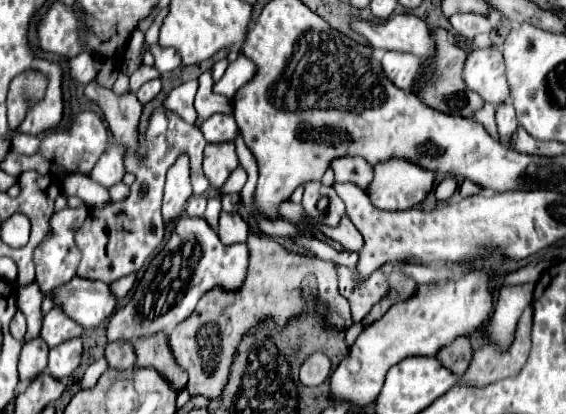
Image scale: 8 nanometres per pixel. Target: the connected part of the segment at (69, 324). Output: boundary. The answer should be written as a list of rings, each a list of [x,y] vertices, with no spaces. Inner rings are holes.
[[[53,308],[43,318],[43,326],[41,326],[39,336],[47,342],[49,348],[55,348],[57,344],[61,344],[65,340],[71,340],[71,338],[81,336],[81,330],[83,328],[79,324],[73,324],[73,320],[61,316],[61,310],[59,308]]]

